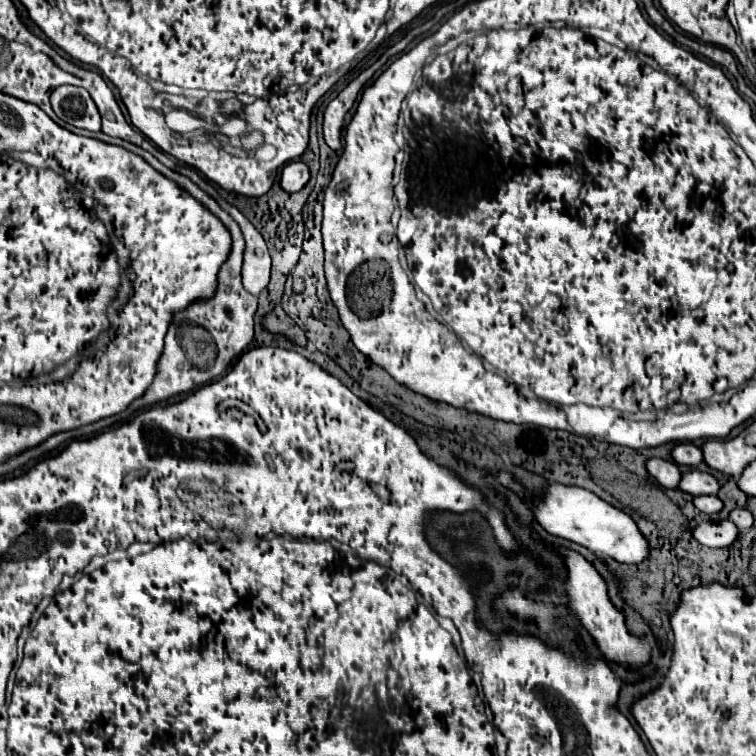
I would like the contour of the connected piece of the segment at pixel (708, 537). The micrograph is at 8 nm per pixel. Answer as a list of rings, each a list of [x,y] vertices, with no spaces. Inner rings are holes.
[[[704,520],[694,528],[694,538],[708,548],[726,548],[738,540],[740,530],[732,520]]]

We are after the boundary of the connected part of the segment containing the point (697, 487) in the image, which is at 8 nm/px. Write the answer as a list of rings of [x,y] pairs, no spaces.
[[[692,470],[686,472],[680,480],[680,490],[692,494],[692,496],[700,496],[700,494],[718,494],[720,490],[720,482],[708,474],[708,472],[700,472],[700,470]]]

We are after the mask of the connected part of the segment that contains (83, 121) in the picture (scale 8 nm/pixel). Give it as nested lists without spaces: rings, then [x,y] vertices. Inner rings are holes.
[[[60,86],[50,96],[56,116],[76,128],[100,130],[100,112],[88,90],[78,86]]]

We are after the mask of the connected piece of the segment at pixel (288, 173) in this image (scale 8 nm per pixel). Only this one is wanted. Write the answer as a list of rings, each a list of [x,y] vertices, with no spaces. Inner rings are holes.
[[[294,160],[294,162],[288,162],[284,166],[282,176],[280,176],[280,186],[286,192],[298,192],[298,190],[304,188],[308,178],[310,178],[308,166],[304,162],[300,162],[300,160]]]

